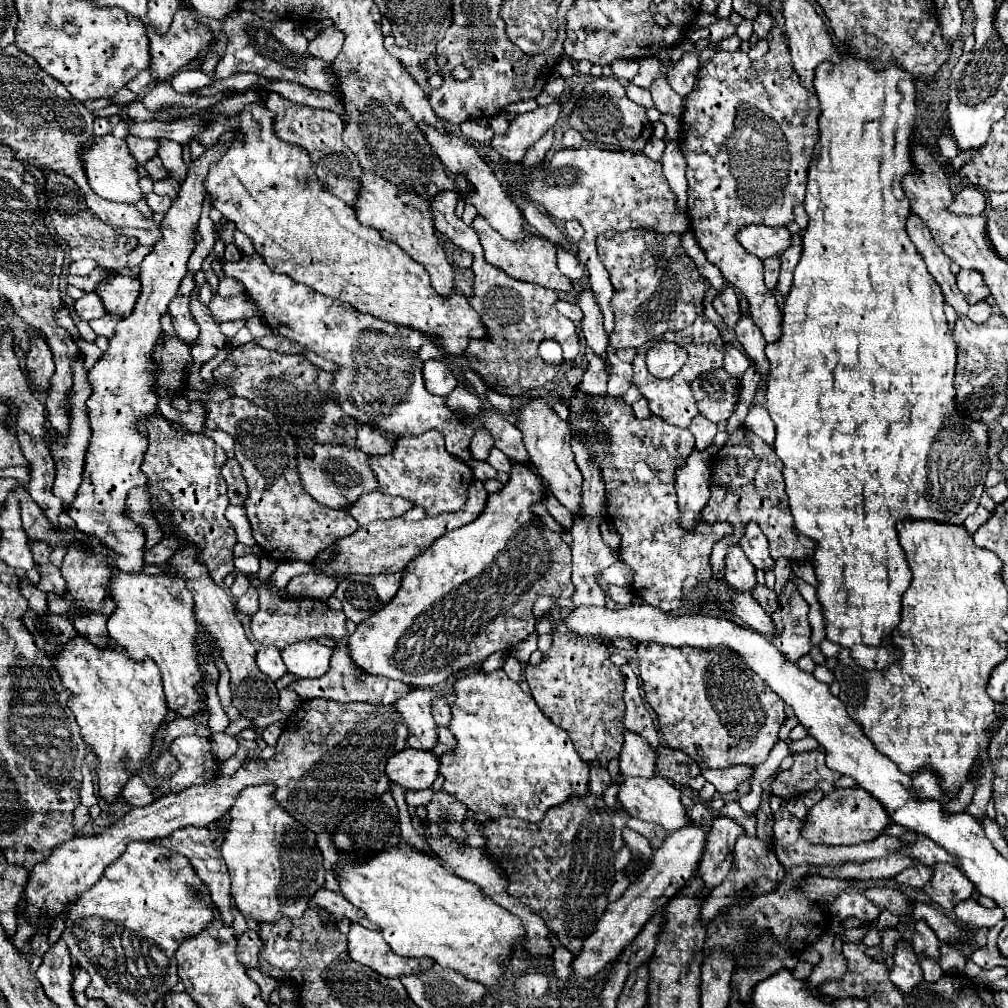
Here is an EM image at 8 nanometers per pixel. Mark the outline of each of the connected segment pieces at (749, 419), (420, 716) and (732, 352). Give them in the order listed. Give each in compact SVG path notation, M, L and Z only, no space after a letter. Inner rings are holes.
M750 403L748 405L748 415L746 415L744 425L750 431L754 431L762 441L766 441L768 445L774 445L776 425L774 425L774 421L770 419L768 411L762 405L756 405L756 403Z
M412 689L394 703L394 709L408 725L408 745L414 749L434 749L438 735L430 713L430 703L440 693L434 689Z
M726 343L726 355L724 355L724 369L726 369L726 373L730 373L732 377L736 377L740 381L748 365L750 365L748 357L742 351L738 351L732 343Z

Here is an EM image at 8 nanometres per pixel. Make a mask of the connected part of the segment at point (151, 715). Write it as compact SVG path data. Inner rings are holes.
M84 635L72 637L62 647L62 651L58 655L52 655L50 659L56 665L62 683L70 691L68 707L72 709L72 713L80 725L80 733L82 733L84 741L98 755L100 763L98 763L96 775L98 775L100 795L106 801L114 801L114 797L122 791L126 779L130 775L138 773L142 759L148 755L148 751L152 747L152 735L166 715L166 699L164 699L160 669L156 667L156 663L150 657L146 657L144 661L134 661L124 651L118 651L118 647L104 647L102 649L94 643L88 643L88 639ZM124 757L130 759L128 765L120 763Z

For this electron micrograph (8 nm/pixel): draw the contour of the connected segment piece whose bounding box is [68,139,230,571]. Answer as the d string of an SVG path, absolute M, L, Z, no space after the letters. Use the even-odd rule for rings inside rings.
M220 139L188 167L188 175L178 191L178 197L172 201L172 207L160 223L162 237L152 245L152 251L140 263L138 279L142 289L134 311L128 317L120 319L120 323L116 325L116 335L110 339L108 349L104 351L100 361L88 371L92 395L86 401L86 409L90 417L92 437L86 451L82 483L68 513L76 521L76 527L80 531L104 539L106 547L112 547L112 551L120 553L116 555L116 563L120 563L124 571L142 571L144 563L144 531L138 529L130 519L126 519L122 511L128 491L148 481L140 469L148 449L148 437L138 431L138 421L156 413L156 365L152 357L158 345L158 337L162 335L160 319L168 311L168 303L176 297L180 281L186 275L186 263L196 247L202 203L208 197L204 179L210 171L210 165L216 163L228 151L228 147L230 143Z

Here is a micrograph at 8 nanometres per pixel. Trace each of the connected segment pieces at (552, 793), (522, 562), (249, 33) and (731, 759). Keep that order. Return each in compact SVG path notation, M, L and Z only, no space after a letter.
M474 669L454 683L452 721L448 723L450 733L456 737L454 753L446 753L440 759L440 773L444 775L442 789L462 801L476 813L486 813L490 819L518 817L536 823L544 813L568 799L568 795L582 795L588 791L588 763L580 759L566 731L556 727L524 693L518 683L510 681L504 669L484 673Z
M512 461L508 483L500 491L488 495L488 503L484 507L484 513L480 513L480 517L476 521L472 521L472 523L468 523L468 525L464 525L464 527L460 527L456 531L450 531L448 535L436 539L436 543L432 543L432 547L424 555L418 555L412 563L408 563L408 567L404 569L404 575L402 575L400 591L396 593L396 597L384 609L376 611L364 623L360 623L356 627L356 631L348 637L350 655L356 661L356 665L362 667L364 671L370 671L372 675L384 675L388 679L398 679L398 681L402 681L406 685L412 685L412 687L432 687L432 685L438 685L438 683L446 681L450 675L456 675L458 671L462 671L466 667L476 667L478 663L482 663L492 653L496 653L500 649L512 649L522 639L526 639L534 631L534 625L528 625L528 621L530 623L534 621L532 619L532 607L534 607L534 603L536 603L538 597L542 597L542 595L572 597L574 595L574 583L570 579L570 575L572 575L570 547L554 531L550 531L542 523L542 519L538 515L534 515L532 509L530 509L534 503L540 503L548 493L550 493L548 485L544 483L544 479L528 463L516 463L516 461Z
M232 11L224 21L224 33L228 37L228 47L222 57L222 61L216 67L216 77L226 79L232 73L258 73L268 79L280 79L280 81L296 81L300 85L306 85L310 89L326 91L332 95L338 95L336 77L332 73L330 63L324 63L322 59L314 59L306 53L308 39L302 33L302 27L296 21L262 21L258 15L250 11Z
M638 643L638 663L642 689L646 701L658 715L662 739L668 747L680 749L690 755L700 769L730 767L730 765L760 765L766 761L770 749L778 743L778 731L786 719L784 703L780 697L758 677L740 663L732 651L700 651L696 647L660 647L660 643Z

